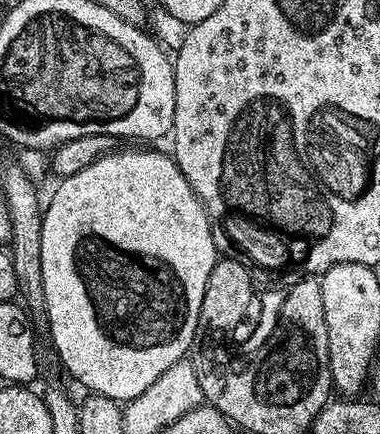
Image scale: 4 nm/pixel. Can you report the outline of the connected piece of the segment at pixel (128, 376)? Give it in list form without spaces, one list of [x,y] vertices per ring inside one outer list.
[[[146,146],[130,147],[134,148],[128,149],[127,152],[121,152],[121,150],[107,152],[90,166],[84,166],[80,174],[65,177],[59,183],[62,185],[55,190],[50,205],[48,203],[45,205],[40,230],[40,270],[44,274],[44,298],[46,299],[44,319],[50,323],[50,340],[54,343],[63,366],[84,387],[90,388],[86,390],[119,402],[128,402],[144,394],[144,390],[148,390],[148,386],[152,386],[152,382],[156,382],[156,378],[160,378],[160,374],[164,374],[168,366],[183,359],[191,351],[196,340],[194,335],[196,322],[203,315],[202,303],[205,300],[207,303],[208,289],[211,287],[208,274],[212,274],[214,264],[220,258],[220,252],[214,245],[216,233],[210,219],[206,217],[206,208],[198,201],[198,195],[194,193],[192,186],[188,186],[188,178],[184,178],[173,155],[166,153],[165,156],[162,152],[149,152],[146,149],[149,147]]]

